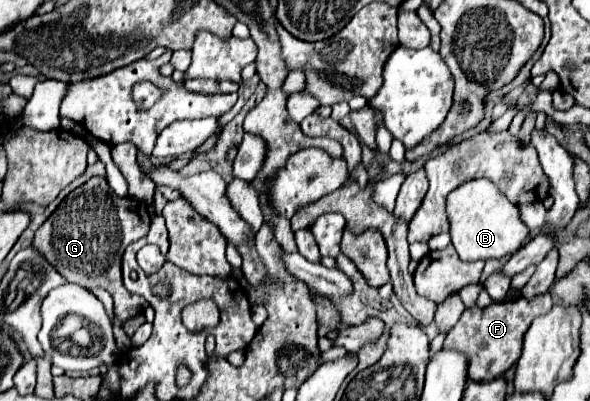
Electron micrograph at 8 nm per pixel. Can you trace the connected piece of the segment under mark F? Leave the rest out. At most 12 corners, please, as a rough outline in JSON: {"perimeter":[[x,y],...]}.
{"perimeter":[[550,293],[472,307],[444,347],[470,355],[470,379],[504,375]]}

